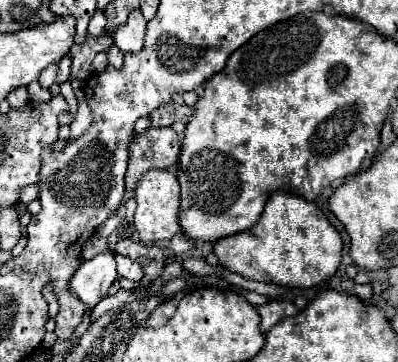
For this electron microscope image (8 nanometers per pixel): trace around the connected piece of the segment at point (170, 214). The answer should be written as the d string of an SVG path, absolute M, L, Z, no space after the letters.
M149 170L145 178L137 184L135 190L135 200L137 200L137 210L135 210L135 230L139 234L139 240L145 244L161 242L161 240L171 240L175 234L179 234L179 204L181 204L181 194L179 194L179 182L173 172L169 170Z

